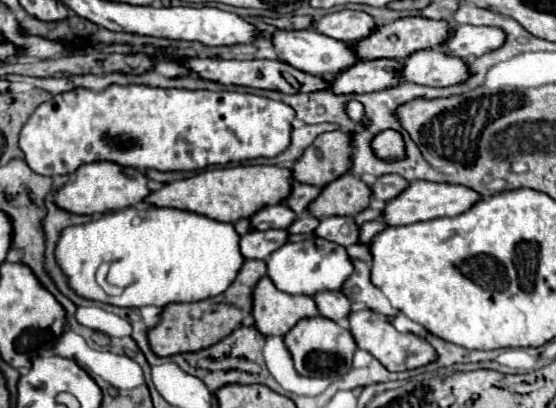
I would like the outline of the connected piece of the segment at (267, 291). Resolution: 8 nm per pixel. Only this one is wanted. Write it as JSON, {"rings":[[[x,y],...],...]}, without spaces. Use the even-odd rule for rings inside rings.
{"rings":[[[261,277],[253,289],[255,329],[261,335],[285,335],[299,319],[317,315],[317,305],[309,295],[281,293],[269,277]]]}

